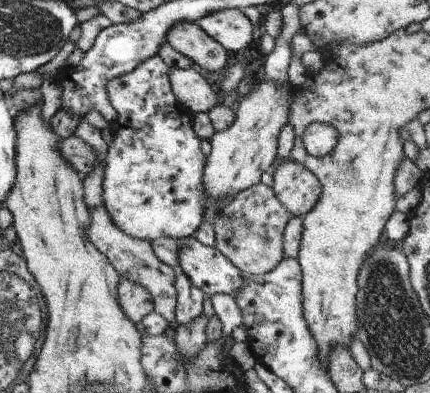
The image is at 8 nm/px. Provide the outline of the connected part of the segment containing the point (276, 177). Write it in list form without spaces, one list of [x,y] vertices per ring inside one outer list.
[[[287,158],[273,172],[273,194],[291,217],[302,217],[317,204],[319,181],[301,163]]]

